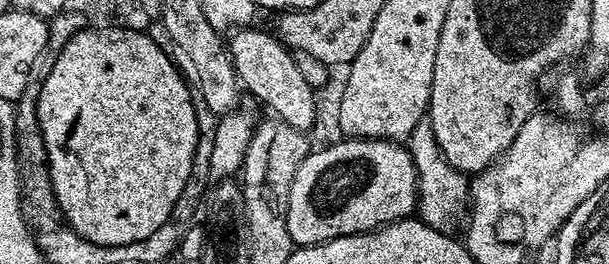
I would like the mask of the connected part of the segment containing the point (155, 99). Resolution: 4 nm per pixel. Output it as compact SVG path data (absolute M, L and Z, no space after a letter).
M88 26L78 31L68 44L61 49L57 61L53 61L53 69L49 69L41 93L37 97L37 121L41 125L41 137L47 150L47 164L51 170L53 193L63 215L81 237L93 241L97 245L112 247L113 245L129 245L133 241L145 241L149 233L157 233L165 221L173 213L177 205L177 197L185 189L185 181L189 181L189 173L193 169L193 153L197 149L199 130L197 129L197 113L193 91L187 88L183 75L171 64L171 59L154 43L146 30L135 31L127 27Z

